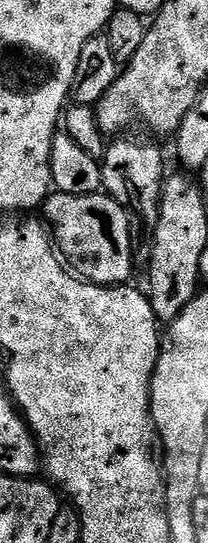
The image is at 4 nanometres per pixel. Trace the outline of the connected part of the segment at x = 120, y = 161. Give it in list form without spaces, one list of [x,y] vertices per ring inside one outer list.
[[[119,137],[106,148],[101,160],[103,169],[103,191],[116,199],[125,210],[127,218],[141,222],[147,229],[153,229],[159,220],[159,197],[163,194],[165,170],[163,155],[151,143],[138,143],[135,139]]]

